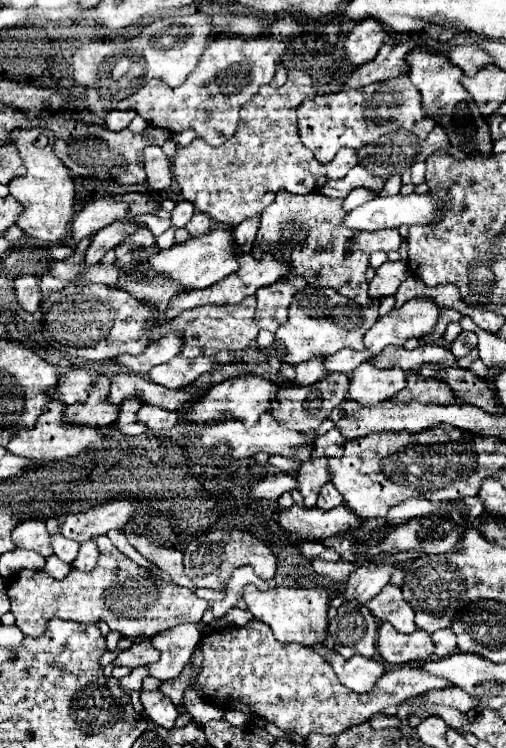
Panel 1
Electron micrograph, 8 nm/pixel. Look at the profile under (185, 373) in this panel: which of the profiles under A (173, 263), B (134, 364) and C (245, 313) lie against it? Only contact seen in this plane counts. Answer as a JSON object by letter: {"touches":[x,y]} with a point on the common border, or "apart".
{"A":"apart","B":{"touches":[163,363]},"C":{"touches":[197,356]}}

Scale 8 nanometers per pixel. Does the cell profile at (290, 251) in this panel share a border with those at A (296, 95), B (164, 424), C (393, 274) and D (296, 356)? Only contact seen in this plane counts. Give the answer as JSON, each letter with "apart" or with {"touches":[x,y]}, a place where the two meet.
{"A":{"touches":[287,191]},"B":"apart","C":{"touches":[368,291]},"D":{"touches":[329,287]}}

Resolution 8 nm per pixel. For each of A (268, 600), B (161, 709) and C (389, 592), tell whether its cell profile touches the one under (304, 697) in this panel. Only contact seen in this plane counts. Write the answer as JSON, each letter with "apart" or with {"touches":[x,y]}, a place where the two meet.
{"A":{"touches":[278,639]},"B":{"touches":[170,698]},"C":"apart"}

